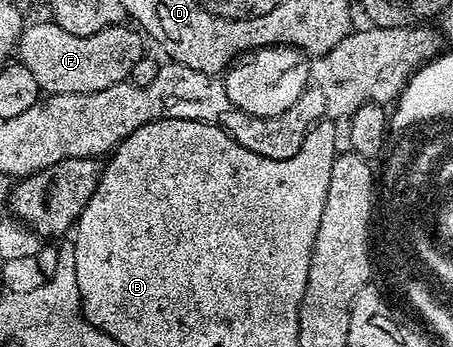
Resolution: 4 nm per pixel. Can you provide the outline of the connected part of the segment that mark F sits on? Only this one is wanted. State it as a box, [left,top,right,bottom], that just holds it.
[16,23,144,94]

